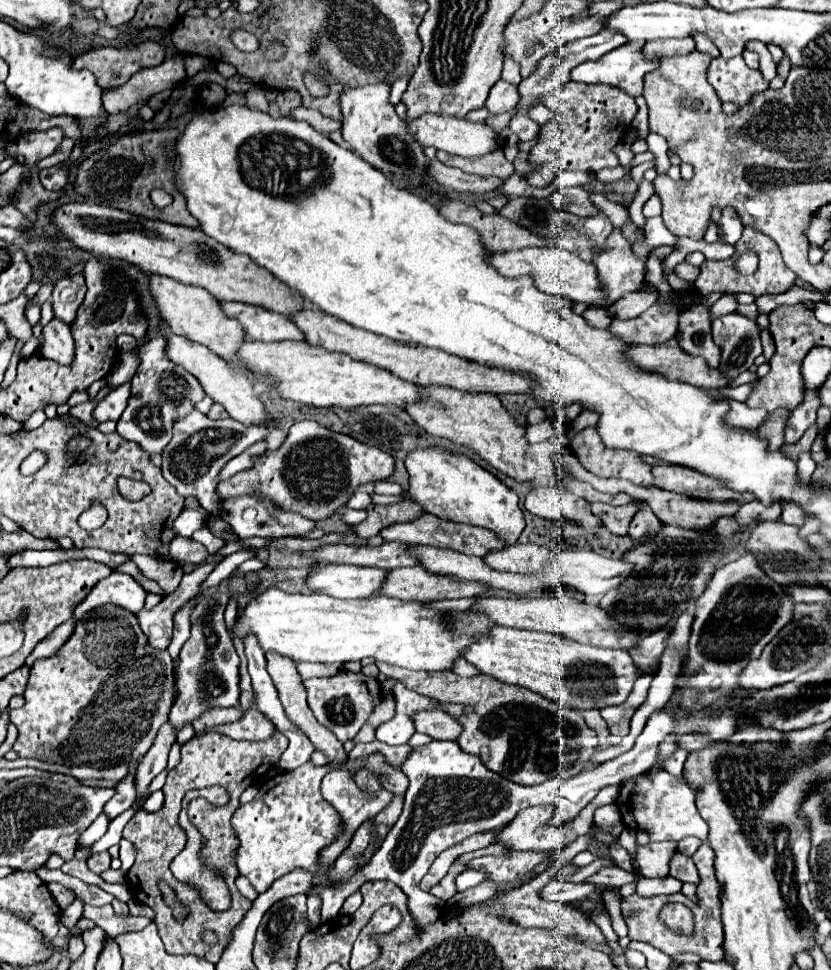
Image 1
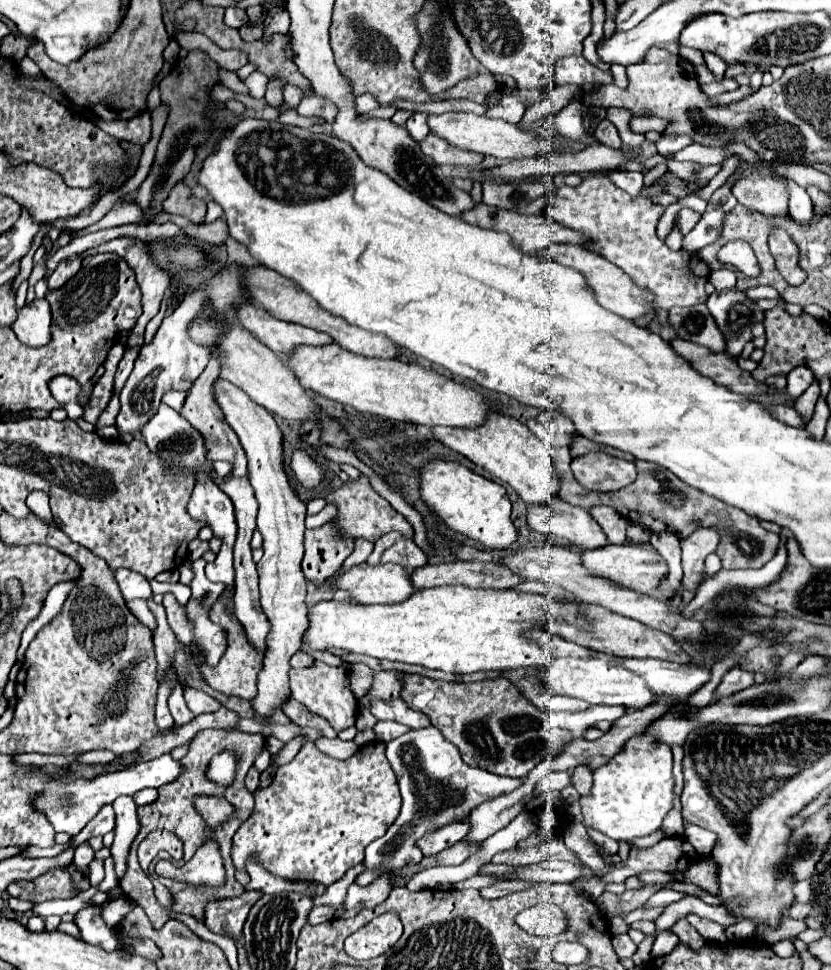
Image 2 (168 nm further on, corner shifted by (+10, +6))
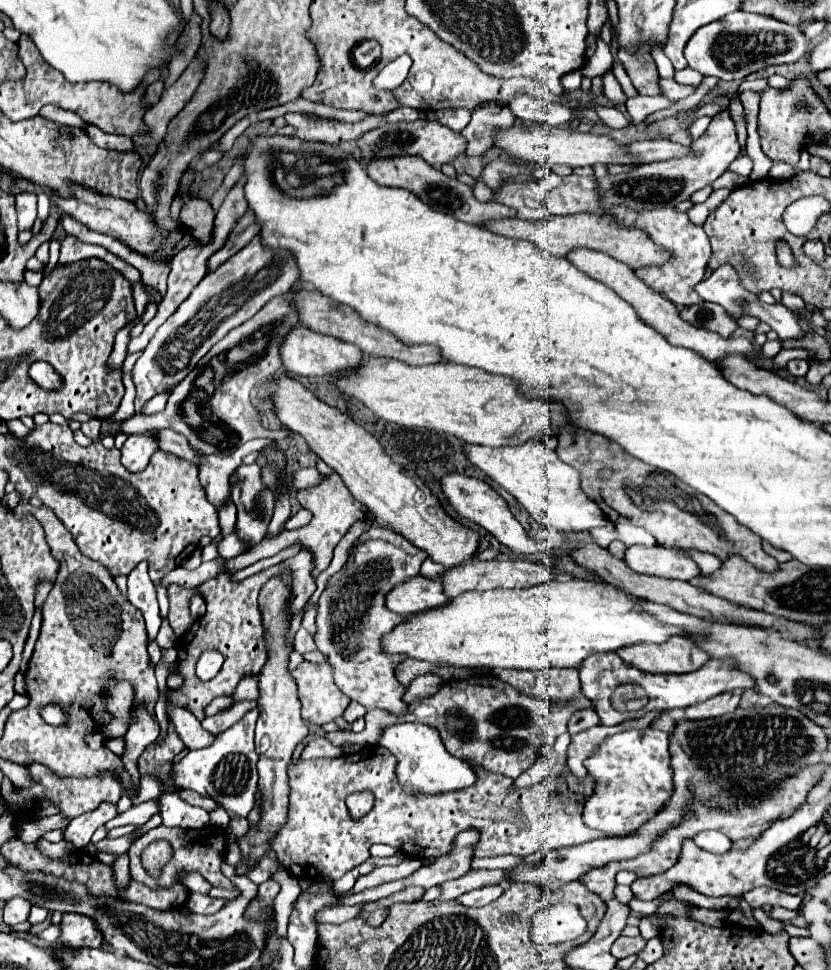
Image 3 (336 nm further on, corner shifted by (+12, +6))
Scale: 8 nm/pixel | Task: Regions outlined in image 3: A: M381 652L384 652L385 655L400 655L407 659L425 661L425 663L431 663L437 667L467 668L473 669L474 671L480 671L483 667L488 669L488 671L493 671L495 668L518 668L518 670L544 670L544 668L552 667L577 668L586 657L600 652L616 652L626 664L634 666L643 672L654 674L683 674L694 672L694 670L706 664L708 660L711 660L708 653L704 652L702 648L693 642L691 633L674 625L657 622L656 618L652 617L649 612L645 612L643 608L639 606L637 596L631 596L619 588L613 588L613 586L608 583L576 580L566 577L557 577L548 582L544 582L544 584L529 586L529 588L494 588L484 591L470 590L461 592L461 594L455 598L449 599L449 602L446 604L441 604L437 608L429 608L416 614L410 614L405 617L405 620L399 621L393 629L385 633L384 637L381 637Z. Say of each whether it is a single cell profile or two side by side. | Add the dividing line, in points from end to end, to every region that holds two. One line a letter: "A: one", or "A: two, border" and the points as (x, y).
A: two, border (691, 638), (674, 635), (659, 643), (632, 643), (627, 646), (618, 647), (614, 651)

